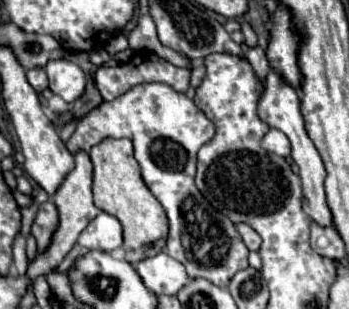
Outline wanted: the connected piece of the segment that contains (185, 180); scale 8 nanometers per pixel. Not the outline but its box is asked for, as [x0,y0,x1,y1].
[67,83,247,287]

